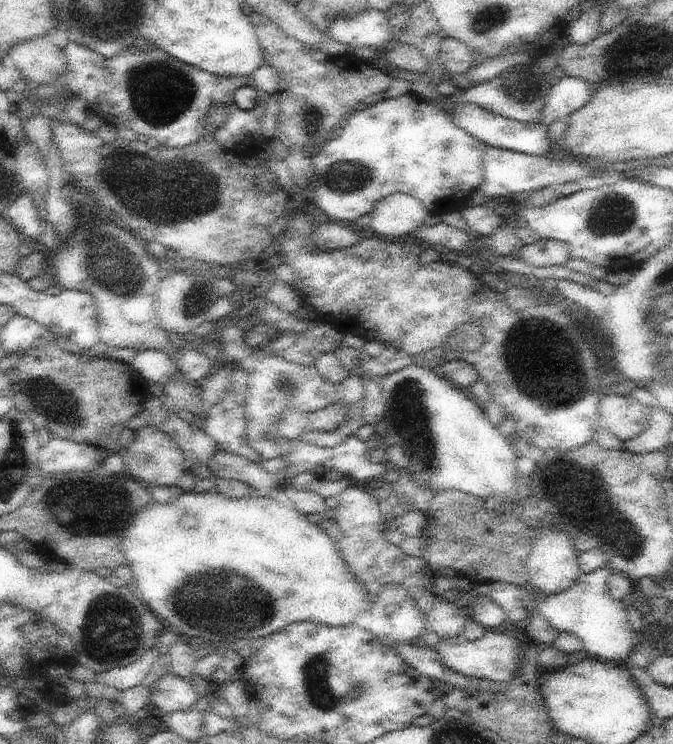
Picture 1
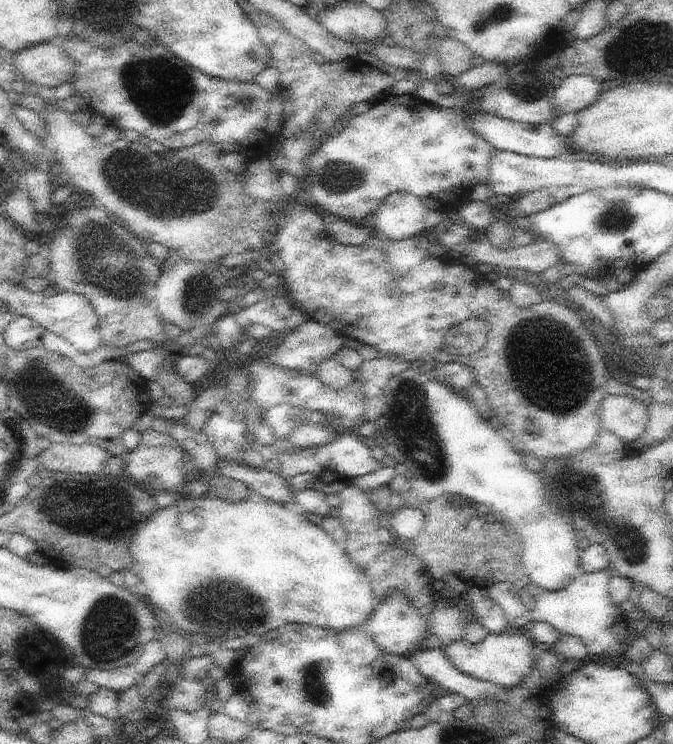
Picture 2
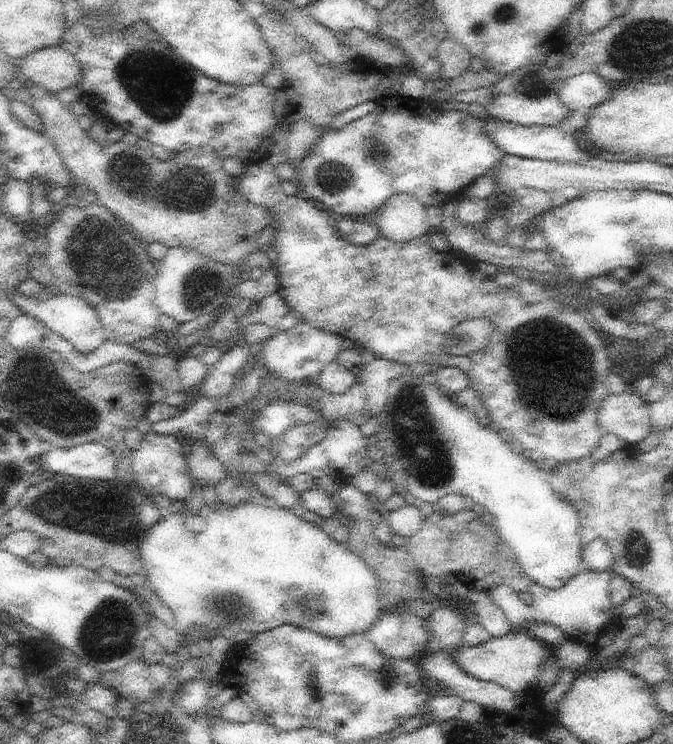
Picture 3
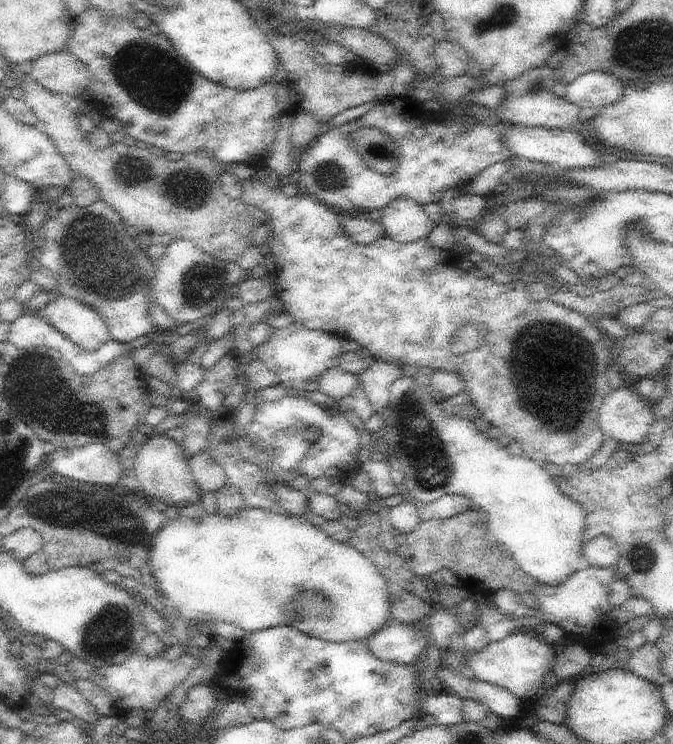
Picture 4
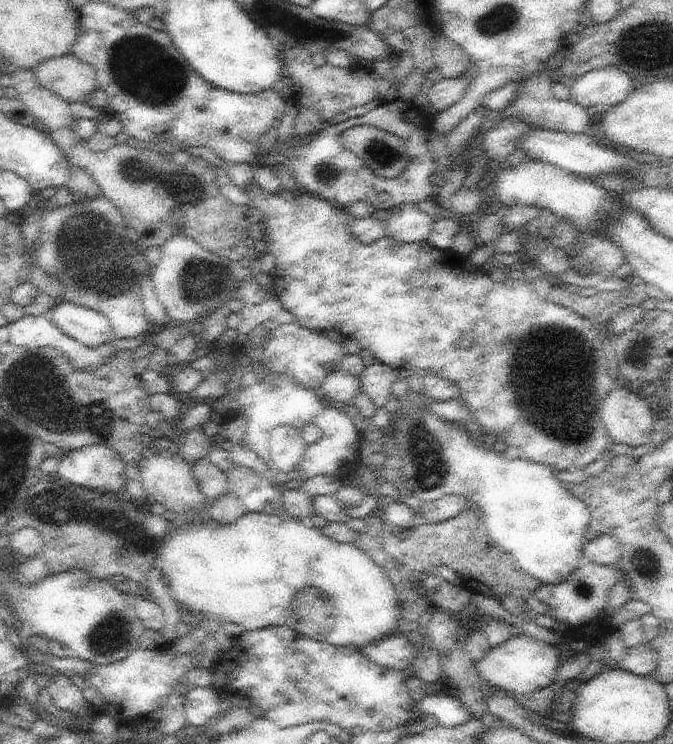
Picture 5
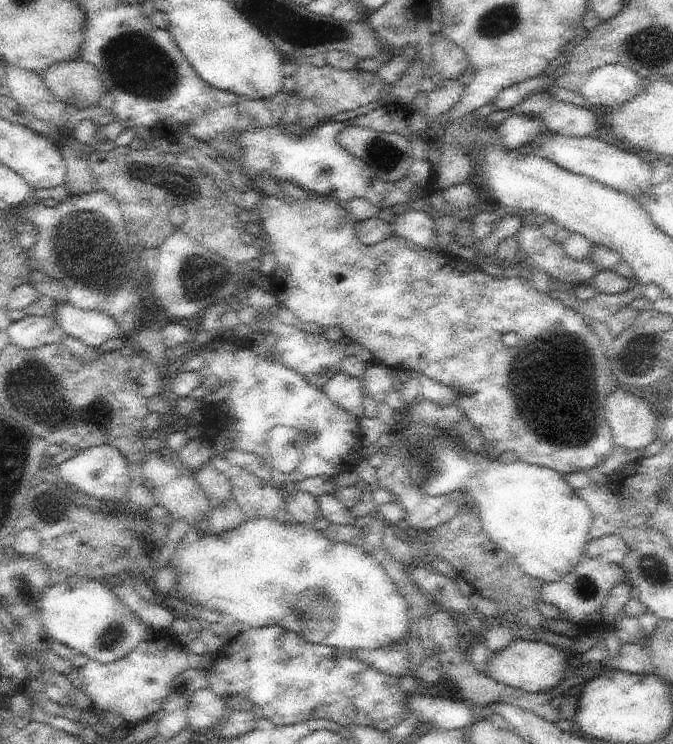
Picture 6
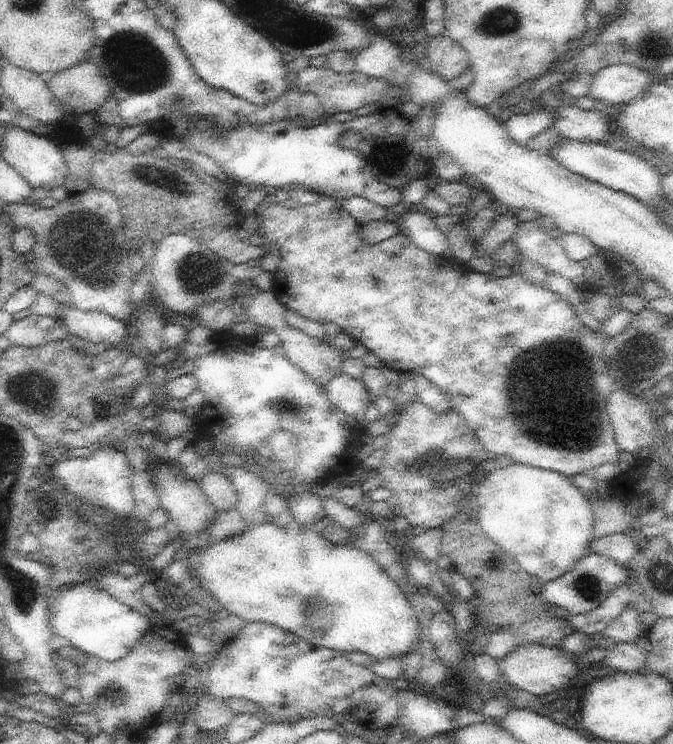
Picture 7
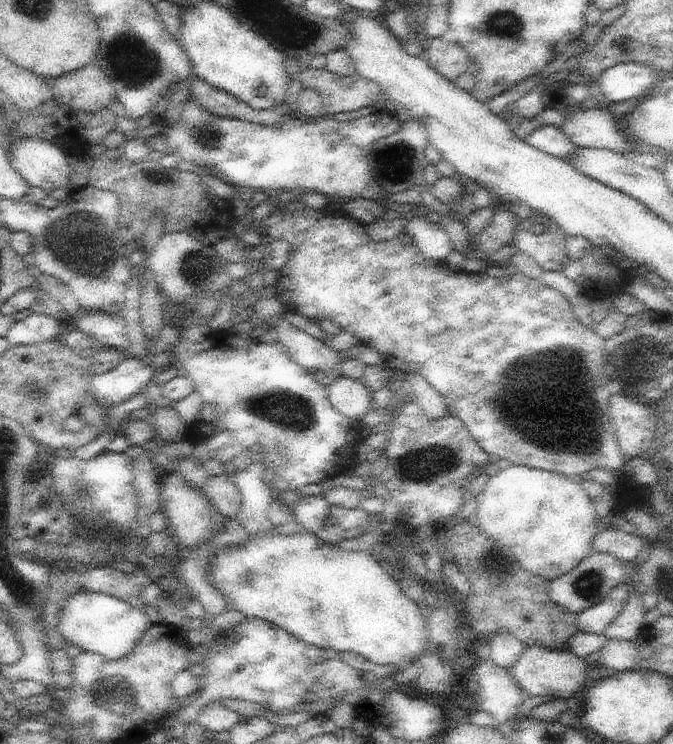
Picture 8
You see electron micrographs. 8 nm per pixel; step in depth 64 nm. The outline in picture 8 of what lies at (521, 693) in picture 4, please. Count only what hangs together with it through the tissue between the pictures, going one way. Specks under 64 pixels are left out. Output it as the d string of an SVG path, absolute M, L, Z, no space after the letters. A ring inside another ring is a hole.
M532 646L526 648L509 672L516 680L517 686L520 686L529 697L553 696L554 699L566 700L583 689L587 670L588 665L583 658L572 654L568 649L554 651L542 646Z

